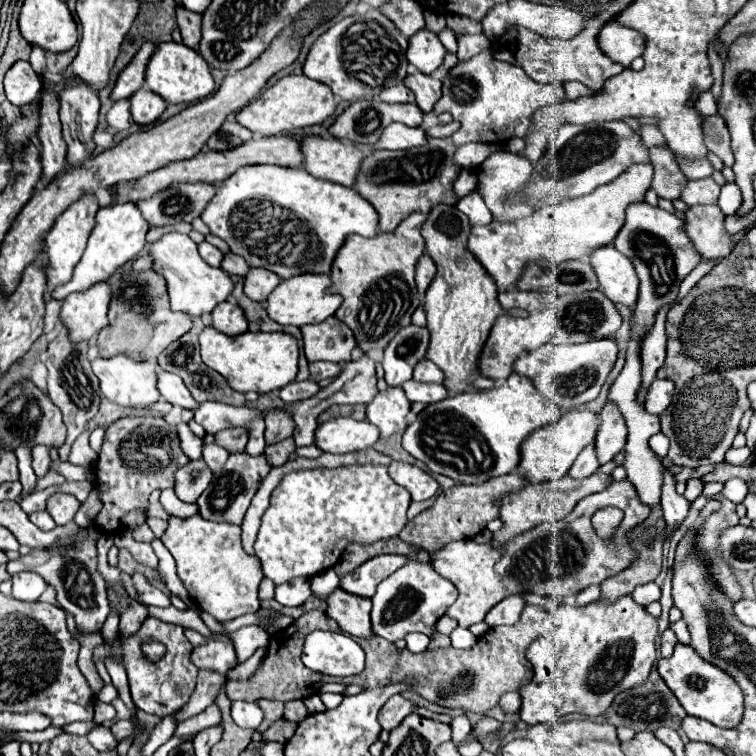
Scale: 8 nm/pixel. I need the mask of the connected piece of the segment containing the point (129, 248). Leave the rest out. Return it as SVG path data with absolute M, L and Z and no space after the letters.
M128 202L128 204L112 204L106 208L100 208L96 220L98 220L96 228L92 230L92 234L88 238L88 246L86 246L80 262L74 268L72 280L68 284L56 286L52 290L54 300L64 300L72 292L84 292L86 288L90 288L98 282L104 282L106 278L110 278L114 274L114 270L118 266L124 266L126 262L134 260L144 250L148 222L142 218L136 204Z

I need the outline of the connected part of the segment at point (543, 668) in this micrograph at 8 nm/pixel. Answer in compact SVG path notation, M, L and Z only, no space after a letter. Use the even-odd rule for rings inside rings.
M622 596L616 604L598 600L584 608L562 602L552 618L556 622L546 626L544 634L526 650L534 678L520 690L522 722L534 726L554 722L572 712L600 716L620 692L648 678L656 660L654 638L658 634L658 622L632 596Z

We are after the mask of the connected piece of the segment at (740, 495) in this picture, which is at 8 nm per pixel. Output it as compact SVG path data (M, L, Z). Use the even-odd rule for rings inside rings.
M738 478L728 480L722 488L722 496L728 498L730 502L734 502L734 504L740 504L746 498L746 494L748 494L748 486L746 486L744 480L738 480Z

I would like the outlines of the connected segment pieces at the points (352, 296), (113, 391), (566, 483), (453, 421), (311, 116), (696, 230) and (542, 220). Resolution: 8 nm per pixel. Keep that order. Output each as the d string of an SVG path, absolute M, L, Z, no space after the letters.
M410 214L394 232L378 234L374 238L348 236L346 244L342 246L340 254L336 256L336 260L332 264L332 274L330 274L332 292L336 292L344 298L342 306L336 310L336 318L354 332L356 346L362 352L370 352L376 348L384 350L388 346L388 342L396 336L396 332L410 324L414 310L420 306L420 296L414 286L414 270L426 248L426 242L420 234L426 220L428 220L428 214Z
M128 356L114 358L96 358L92 362L92 370L100 380L100 388L110 402L128 408L144 408L160 400L160 392L156 388L156 366L152 362L136 362Z
M612 460L612 462L604 464L604 466L600 466L592 478L572 480L570 476L564 476L562 480L544 482L544 484L530 484L530 486L522 488L518 494L504 496L502 498L502 508L500 508L500 520L504 522L504 528L494 534L494 544L502 546L508 540L512 540L516 534L532 530L534 526L538 526L542 522L554 522L554 520L566 518L584 496L594 494L594 492L602 492L612 482L612 470L616 466L618 464Z
M514 372L506 382L502 382L500 386L494 386L492 390L466 392L466 394L458 394L458 396L446 398L442 402L430 404L426 410L422 410L418 414L416 422L412 422L406 428L402 446L416 460L424 462L430 472L444 474L444 476L448 476L448 478L452 478L460 484L482 484L490 478L510 474L512 470L516 470L518 464L520 464L520 446L526 440L526 436L532 434L534 430L542 428L542 426L554 424L558 418L560 418L558 406L548 402L546 398L542 398L536 392L532 380Z
M290 74L290 76L280 78L274 86L262 90L258 100L244 106L236 114L236 122L242 124L244 128L248 128L250 132L266 138L266 136L276 136L276 134L282 134L282 132L296 130L296 128L322 124L328 116L334 114L334 110L336 110L334 94L326 84L310 80L308 76Z
M718 206L688 208L686 232L702 258L724 260L734 248L732 236L724 232L724 214Z
M636 164L588 196L566 200L560 206L544 206L524 220L492 220L486 226L472 226L468 236L468 252L472 252L488 276L492 276L498 292L504 292L520 280L528 262L548 260L550 264L562 264L564 260L586 258L592 254L592 250L602 248L602 244L612 244L624 226L624 210L632 202L644 202L650 182L652 164Z

